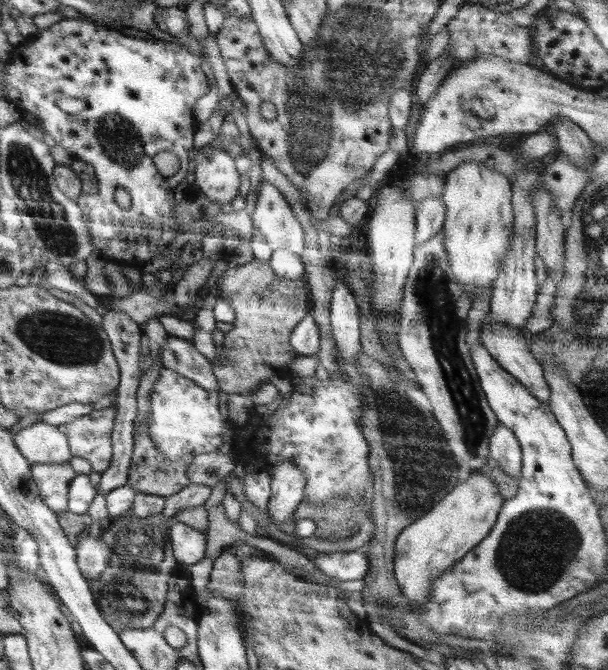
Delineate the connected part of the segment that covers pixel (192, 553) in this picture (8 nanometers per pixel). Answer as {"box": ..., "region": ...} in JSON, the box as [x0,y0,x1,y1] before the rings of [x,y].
{"box":[169,522,207,566],"region":[[[175,522],[169,530],[169,537],[179,566],[196,564],[205,557],[207,532],[203,533],[186,524]]]}

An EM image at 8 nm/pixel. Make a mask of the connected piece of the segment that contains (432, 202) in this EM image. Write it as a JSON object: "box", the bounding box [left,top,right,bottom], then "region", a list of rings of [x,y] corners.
{"box":[414,194,446,246],"region":[[[441,194],[437,197],[426,197],[424,201],[418,203],[415,212],[416,233],[414,233],[417,246],[442,233],[445,216],[446,207]]]}

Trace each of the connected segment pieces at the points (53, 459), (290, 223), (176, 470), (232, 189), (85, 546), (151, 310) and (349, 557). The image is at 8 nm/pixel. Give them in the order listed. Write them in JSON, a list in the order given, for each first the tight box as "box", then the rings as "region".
[{"box":[13,421,72,464],"region":[[[43,421],[22,428],[13,442],[30,463],[68,464],[72,458],[66,436],[57,426]]]},{"box":[251,178,305,256],"region":[[[264,178],[258,188],[251,221],[259,238],[272,249],[290,249],[301,256],[305,247],[304,228],[296,220],[283,194]]]},{"box":[127,418,194,498],"region":[[[147,418],[140,422],[139,430],[135,432],[132,464],[130,472],[128,472],[127,485],[137,493],[150,493],[168,498],[189,485],[188,478],[186,478],[186,469],[188,469],[188,465],[192,463],[192,458],[194,457],[186,455],[184,460],[174,460],[174,462],[166,460],[162,452],[158,452],[156,444],[150,440],[148,429],[149,420]]]},{"box":[195,145,240,205],"region":[[[212,145],[198,148],[195,152],[196,168],[195,184],[220,205],[230,203],[238,196],[240,176],[235,165],[235,159],[224,149]]]},{"box":[72,535,112,579],"region":[[[78,535],[72,539],[76,549],[76,560],[82,575],[88,579],[98,579],[108,568],[108,557],[112,549],[101,538]]]},{"box":[108,290,161,326],"region":[[[144,290],[132,292],[127,297],[114,296],[108,300],[109,308],[115,308],[124,314],[127,314],[139,325],[144,326],[151,318],[160,313],[161,300],[151,297]]]},{"box":[312,549,370,581],"region":[[[362,549],[318,555],[312,559],[312,563],[323,574],[342,581],[362,579],[370,569],[368,555]]]}]

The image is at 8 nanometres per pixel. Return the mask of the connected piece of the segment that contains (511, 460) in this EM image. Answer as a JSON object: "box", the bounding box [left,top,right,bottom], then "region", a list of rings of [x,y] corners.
{"box":[489,423,521,477],"region":[[[498,423],[494,434],[490,436],[489,460],[495,468],[502,470],[506,476],[521,477],[521,448],[510,428]]]}

